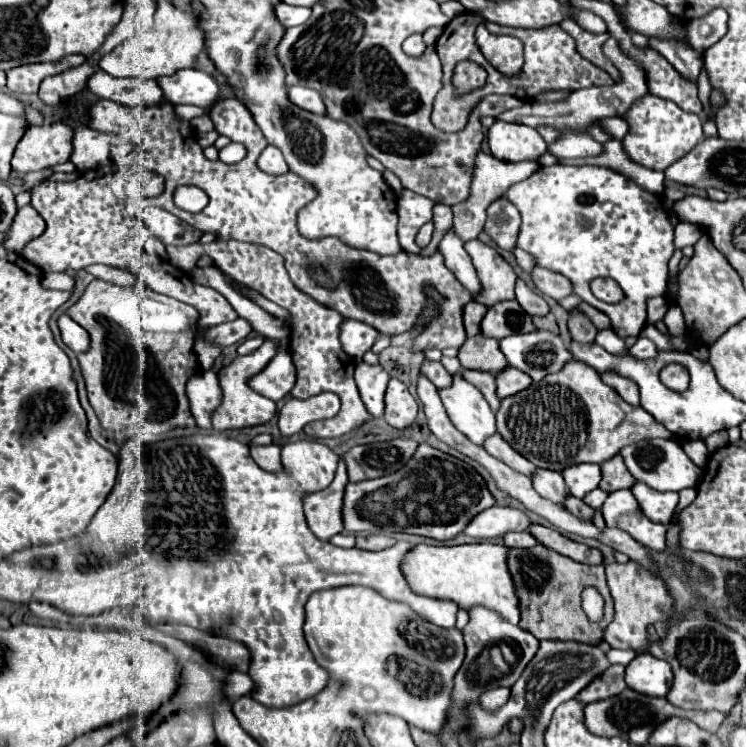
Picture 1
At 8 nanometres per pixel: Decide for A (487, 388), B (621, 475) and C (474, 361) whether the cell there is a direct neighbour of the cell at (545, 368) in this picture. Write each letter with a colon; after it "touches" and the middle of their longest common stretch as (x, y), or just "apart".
A: apart
B: apart
C: touches (503, 353)

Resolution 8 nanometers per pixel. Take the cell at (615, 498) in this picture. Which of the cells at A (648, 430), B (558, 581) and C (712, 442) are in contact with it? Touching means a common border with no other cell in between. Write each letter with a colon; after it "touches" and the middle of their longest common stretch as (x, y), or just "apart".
A: apart
B: apart
C: apart

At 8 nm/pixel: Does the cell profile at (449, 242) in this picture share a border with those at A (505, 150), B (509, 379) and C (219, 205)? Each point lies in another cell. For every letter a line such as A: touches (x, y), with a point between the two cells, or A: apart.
A: apart
B: apart
C: touches (454, 273)

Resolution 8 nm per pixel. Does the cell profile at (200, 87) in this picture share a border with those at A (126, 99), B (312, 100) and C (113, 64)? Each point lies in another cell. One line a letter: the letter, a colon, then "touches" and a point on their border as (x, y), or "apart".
A: touches (162, 91)
B: apart
C: touches (174, 72)

